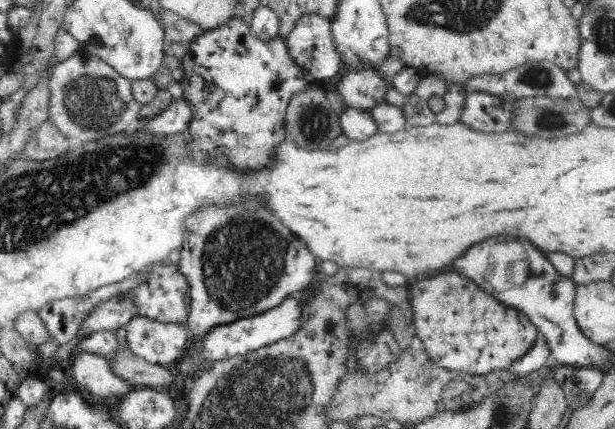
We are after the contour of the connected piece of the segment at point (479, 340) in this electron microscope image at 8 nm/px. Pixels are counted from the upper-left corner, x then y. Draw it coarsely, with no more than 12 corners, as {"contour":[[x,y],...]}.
{"contour":[[457,270],[415,284],[416,340],[441,368],[503,370],[538,335]]}

